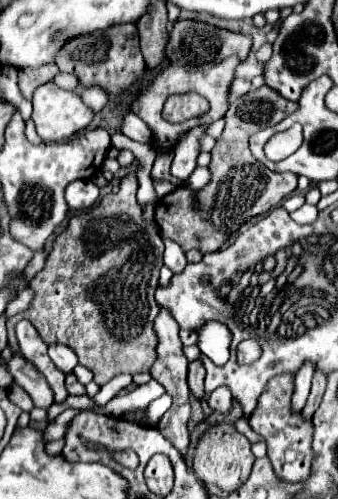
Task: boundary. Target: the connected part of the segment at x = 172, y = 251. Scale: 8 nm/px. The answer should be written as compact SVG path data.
M163 238L165 242L165 266L173 272L173 274L179 274L185 270L185 264L187 264L187 258L185 258L185 252L171 240Z

